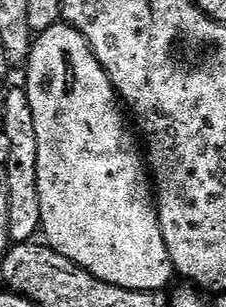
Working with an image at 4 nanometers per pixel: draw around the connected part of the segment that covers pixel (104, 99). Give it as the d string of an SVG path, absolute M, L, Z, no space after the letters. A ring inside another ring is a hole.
M60 20L53 28L41 32L32 41L31 54L27 58L25 72L27 72L25 89L29 96L29 108L33 108L33 124L37 128L37 188L41 200L41 234L42 237L47 237L44 238L46 245L61 252L61 256L73 260L73 264L85 268L93 276L114 286L130 290L166 291L168 289L166 286L170 284L171 278L173 279L173 267L169 252L165 248L165 236L161 236L159 207L153 189L153 179L149 173L148 163L145 161L144 151L133 130L133 135L131 135L131 130L127 127L126 120L123 119L125 110L121 105L119 95L115 93L115 85L109 80L109 76L95 55L89 40L85 40L85 36L81 36L81 32L77 32L77 28L68 26L66 22Z

